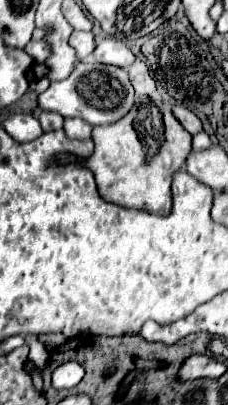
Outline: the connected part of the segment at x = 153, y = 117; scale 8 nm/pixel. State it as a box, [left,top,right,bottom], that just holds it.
[57,96,189,214]

